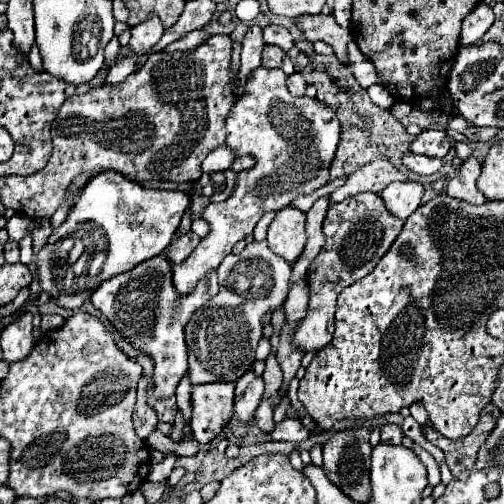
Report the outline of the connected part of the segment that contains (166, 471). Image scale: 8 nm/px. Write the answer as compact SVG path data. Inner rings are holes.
M166 452L166 460L164 462L154 462L150 466L150 474L148 474L148 482L156 482L156 484L162 484L168 480L168 476L172 474L172 468L176 464L176 454L172 452Z

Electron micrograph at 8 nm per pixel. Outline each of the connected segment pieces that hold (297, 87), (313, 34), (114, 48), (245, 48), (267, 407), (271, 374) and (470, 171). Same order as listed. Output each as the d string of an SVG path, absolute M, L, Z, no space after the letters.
M292 74L292 76L288 76L288 90L290 90L290 94L292 96L304 96L306 94L306 80L304 80L304 76L302 74Z
M316 14L316 16L302 16L296 18L296 26L306 34L306 38L310 42L322 40L326 44L330 44L334 48L334 54L338 56L338 60L350 68L350 58L348 58L348 42L352 40L350 30L338 26L338 22L334 20L332 14L324 16L324 14Z
M114 35L104 49L105 66L112 67L116 63L120 49L121 46L119 44L118 36Z
M252 26L250 32L242 40L242 66L240 66L240 78L242 80L246 78L246 72L262 66L262 50L264 50L262 28Z
M262 400L258 410L256 410L256 424L260 426L260 430L274 430L274 420L272 420L272 404L270 400Z
M274 356L266 358L266 372L264 372L264 399L271 399L275 409L280 403L281 398L278 396L278 390L282 384L282 370L276 362Z
M476 158L464 160L458 174L448 182L446 194L456 200L470 202L470 204L484 204L486 198L476 186L478 176L480 176L480 162Z

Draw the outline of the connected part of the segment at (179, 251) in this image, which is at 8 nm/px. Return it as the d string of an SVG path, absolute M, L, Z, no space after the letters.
M188 232L184 236L174 236L172 244L166 250L166 256L170 256L174 264L182 264L188 258L188 254L192 254L192 250L198 246L198 242L200 238L194 232Z

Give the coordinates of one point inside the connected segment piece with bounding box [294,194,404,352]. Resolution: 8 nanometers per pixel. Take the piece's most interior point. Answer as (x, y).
(359, 231)

